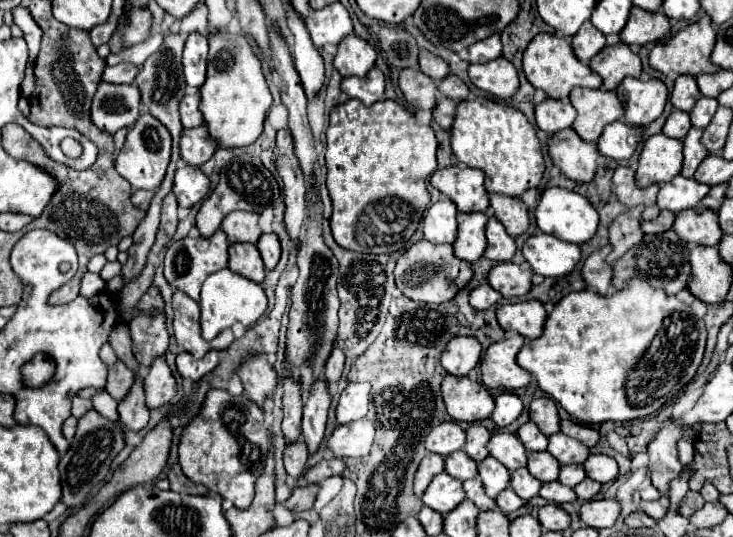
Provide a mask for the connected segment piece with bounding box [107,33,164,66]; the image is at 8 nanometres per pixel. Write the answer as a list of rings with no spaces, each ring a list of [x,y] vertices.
[[[155,33],[140,44],[120,53],[111,53],[111,55],[107,57],[107,65],[117,65],[117,63],[128,62],[142,66],[145,60],[153,53],[156,53],[157,49],[161,47],[163,39],[164,36],[161,33]]]

